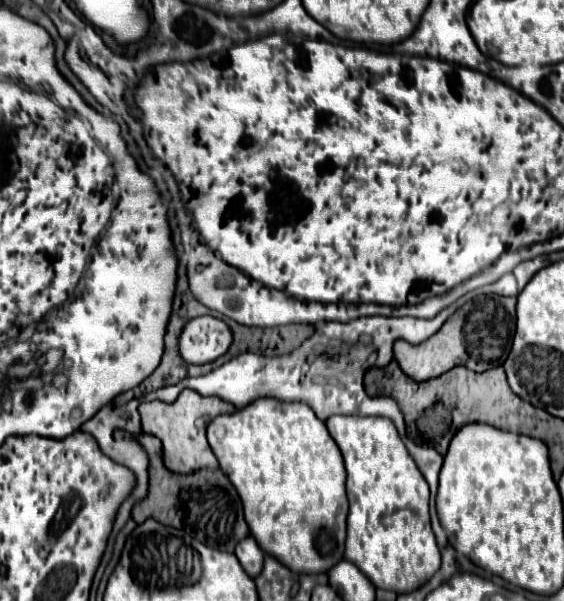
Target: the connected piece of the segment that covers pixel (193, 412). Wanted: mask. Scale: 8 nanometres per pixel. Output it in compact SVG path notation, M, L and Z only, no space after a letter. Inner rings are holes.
M182 390L172 402L142 402L138 406L142 430L154 434L162 442L162 458L172 472L196 472L200 468L216 468L218 460L206 442L206 426L218 414L230 414L236 408L218 396L202 396L196 390Z

